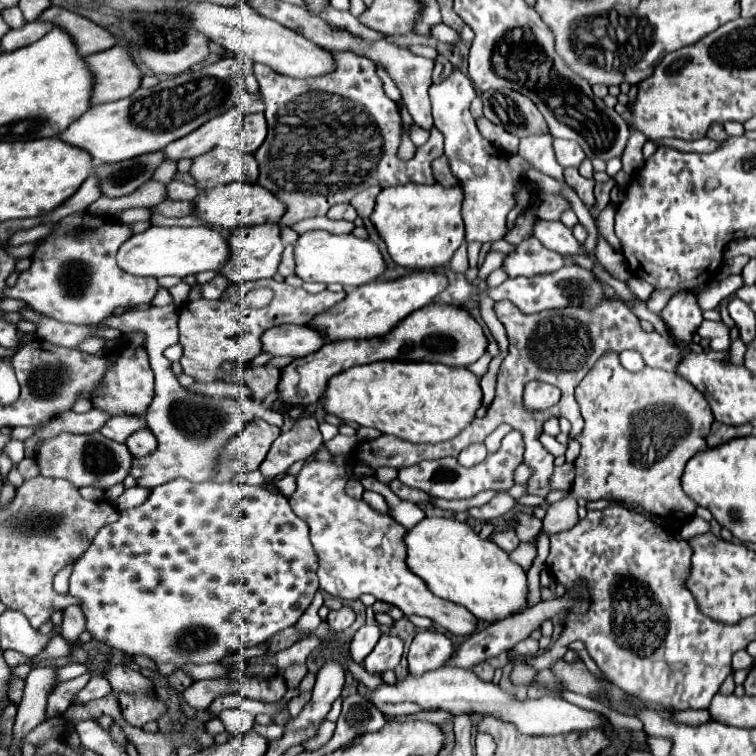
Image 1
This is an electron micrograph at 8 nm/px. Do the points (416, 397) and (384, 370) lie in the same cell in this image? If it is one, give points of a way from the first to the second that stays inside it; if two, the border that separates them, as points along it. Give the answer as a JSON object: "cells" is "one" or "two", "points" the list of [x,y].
{"cells":"one","points":[[393,394]]}

